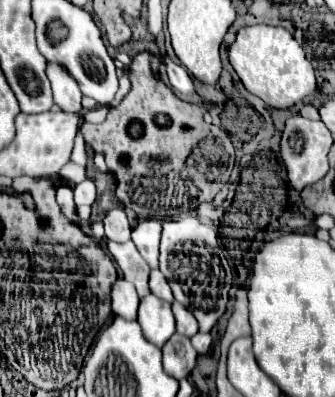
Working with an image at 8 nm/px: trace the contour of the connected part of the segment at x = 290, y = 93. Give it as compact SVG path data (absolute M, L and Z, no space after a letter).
M260 24L240 28L234 44L228 46L228 60L250 94L264 100L270 108L292 108L316 90L314 68L288 30L280 26L270 28L276 30L262 30Z

